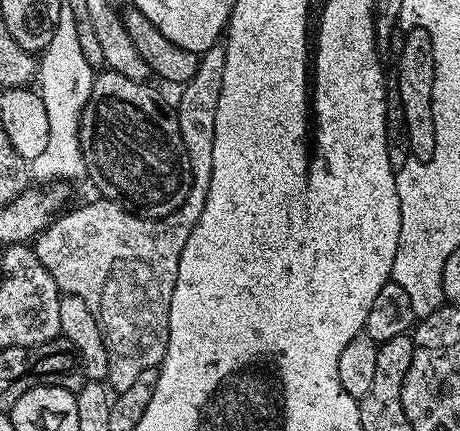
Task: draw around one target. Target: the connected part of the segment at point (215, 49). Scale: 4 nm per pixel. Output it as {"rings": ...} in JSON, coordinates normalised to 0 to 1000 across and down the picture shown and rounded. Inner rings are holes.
{"rings":[[[476,100],[437,121],[430,160],[424,165],[422,179],[393,204],[396,216],[387,230],[387,244],[383,241],[378,265],[389,285],[389,309],[396,313],[407,362],[413,364],[415,439],[413,448],[407,450],[404,466],[387,487],[380,487],[378,494],[352,508],[315,508],[311,501],[298,499],[274,480],[272,485],[259,480],[263,476],[259,469],[233,457],[209,457],[202,471],[191,471],[185,480],[165,480],[159,490],[154,490],[154,485],[141,487],[98,536],[89,536],[74,557],[74,580],[83,606],[91,606],[91,615],[100,615],[109,643],[117,643],[117,652],[130,664],[133,677],[141,684],[178,689],[178,698],[187,698],[187,708],[196,715],[196,726],[204,726],[204,735],[213,745],[217,770],[226,784],[226,798],[235,812],[235,877],[230,889],[246,910],[259,912],[283,903],[283,891],[287,891],[311,861],[328,852],[346,854],[348,840],[357,835],[357,821],[365,807],[365,719],[370,717],[370,689],[378,680],[378,661],[387,652],[387,610],[393,603],[396,575],[404,568],[407,552],[413,550],[413,534],[422,531],[430,503],[439,499],[441,478],[448,476],[448,455],[457,439],[459,394],[463,390],[467,265],[474,253],[474,230],[480,225],[483,167],[487,160],[489,114],[485,102]]]}

